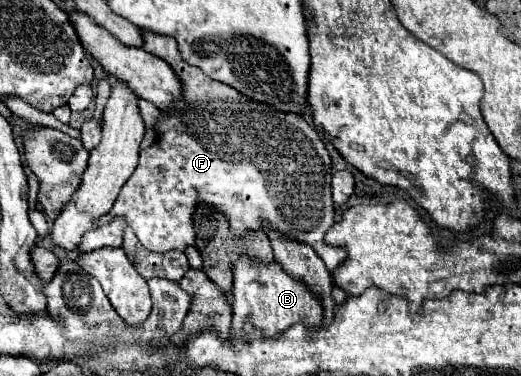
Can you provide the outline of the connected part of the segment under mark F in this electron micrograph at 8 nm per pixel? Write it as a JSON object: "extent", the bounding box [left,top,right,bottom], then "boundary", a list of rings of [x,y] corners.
{"extent":[93,31,347,273],"boundary":[[[143,31],[143,49],[161,57],[179,73],[179,79],[183,81],[183,97],[171,107],[165,121],[161,121],[159,141],[139,153],[139,165],[123,185],[113,209],[99,217],[93,223],[93,229],[113,219],[123,219],[135,231],[145,249],[155,253],[171,249],[183,251],[187,245],[195,243],[191,219],[195,205],[209,203],[219,207],[229,217],[233,235],[239,237],[249,229],[263,229],[261,221],[267,219],[271,225],[285,231],[285,235],[309,243],[323,259],[329,273],[333,273],[345,261],[347,249],[325,243],[325,233],[335,223],[335,209],[331,199],[331,157],[317,131],[307,125],[303,117],[297,117],[295,113],[281,113],[277,109],[269,109],[267,105],[259,105],[257,101],[249,101],[247,97],[241,97],[241,93],[213,81],[201,69],[187,65],[171,37]]]}

